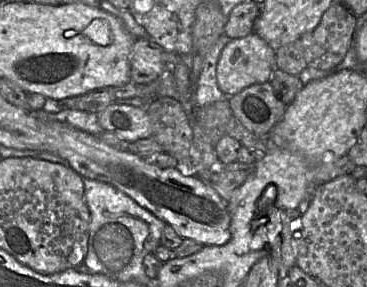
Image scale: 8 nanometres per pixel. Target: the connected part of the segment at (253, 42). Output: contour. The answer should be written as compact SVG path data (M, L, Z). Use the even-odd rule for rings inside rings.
M255 32L243 38L231 39L223 48L216 70L217 83L227 96L233 96L243 89L269 82L275 69L275 50Z

